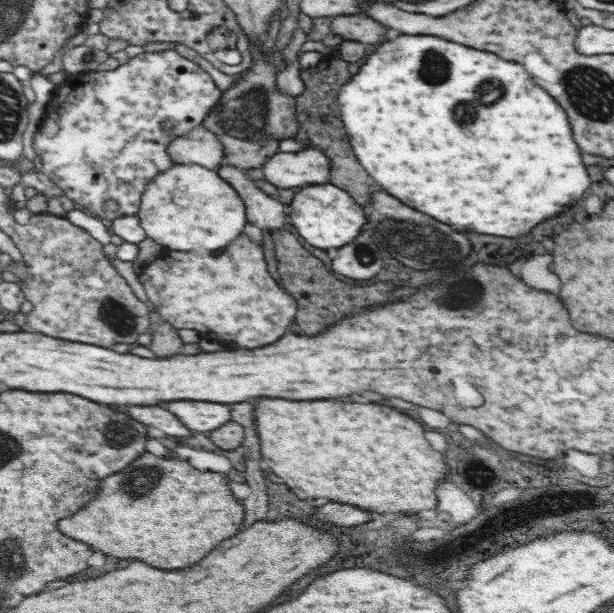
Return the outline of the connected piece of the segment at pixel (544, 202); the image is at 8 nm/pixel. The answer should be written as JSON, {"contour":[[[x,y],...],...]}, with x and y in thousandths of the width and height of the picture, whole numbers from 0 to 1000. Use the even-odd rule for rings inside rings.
{"contour":[[[651,57],[614,77],[616,80],[590,106],[590,113],[554,142],[549,168],[583,263],[606,285],[606,292],[612,292],[612,299],[619,299],[638,321],[658,328],[661,334],[678,331],[681,344],[697,347],[700,354],[726,367],[756,370],[772,380],[795,380],[795,383],[811,383],[811,387],[857,383],[866,377],[870,367],[883,364],[886,357],[899,351],[915,347],[932,328],[951,321],[951,308],[961,302],[961,292],[958,292],[958,282],[951,279],[941,237],[932,227],[925,191],[919,178],[883,142],[876,142],[866,132],[866,126],[860,122],[852,106],[824,100],[801,85],[743,73],[736,67],[723,67],[717,60],[700,60],[700,57],[694,60]]]}

